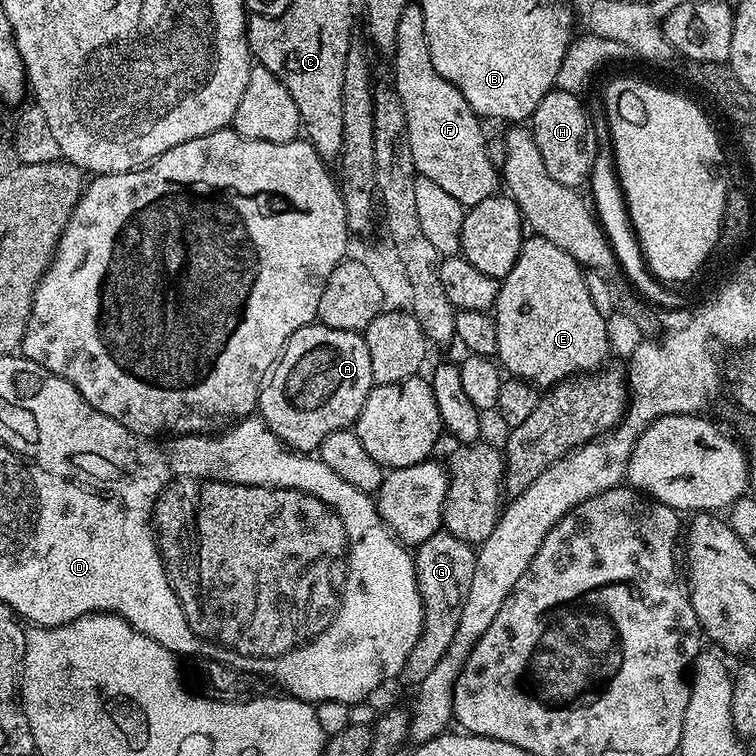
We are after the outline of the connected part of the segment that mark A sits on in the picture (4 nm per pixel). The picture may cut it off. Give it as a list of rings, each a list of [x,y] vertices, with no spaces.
[[[313,322],[302,326],[302,330],[294,333],[286,342],[280,359],[276,361],[275,368],[260,390],[258,416],[280,439],[281,444],[301,454],[312,454],[319,449],[326,434],[355,425],[373,386],[370,350],[366,350],[363,335],[358,332],[334,330],[325,324]]]

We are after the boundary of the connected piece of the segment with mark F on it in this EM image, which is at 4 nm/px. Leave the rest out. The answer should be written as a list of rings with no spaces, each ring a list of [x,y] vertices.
[[[409,2],[406,10],[402,10],[402,18],[398,21],[398,38],[394,49],[396,56],[396,81],[394,87],[402,102],[405,114],[406,130],[410,138],[410,154],[414,154],[414,166],[417,173],[437,186],[442,186],[450,198],[459,204],[471,206],[482,202],[482,198],[497,195],[502,180],[498,175],[497,165],[490,162],[488,157],[488,140],[484,136],[485,125],[476,111],[462,98],[462,94],[438,70],[434,70],[434,62],[430,62],[430,46],[426,42],[426,18],[422,14],[419,3]]]

